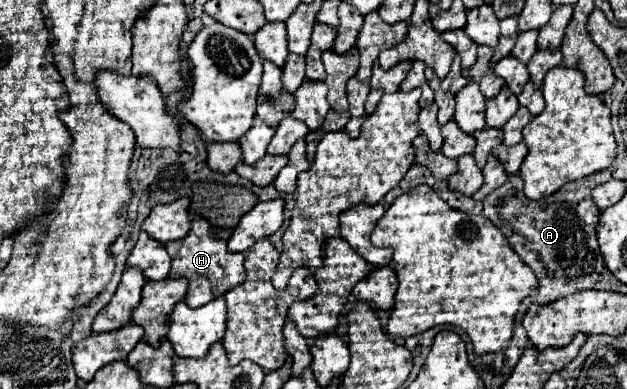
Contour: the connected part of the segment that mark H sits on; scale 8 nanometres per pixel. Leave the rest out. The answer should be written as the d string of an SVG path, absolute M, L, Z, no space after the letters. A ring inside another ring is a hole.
M194 225L194 229L192 229L184 239L166 243L166 251L168 251L170 259L172 259L170 277L186 277L186 279L190 281L188 293L186 293L186 299L184 299L190 307L202 307L202 305L210 303L212 299L224 295L226 291L238 287L238 285L246 279L246 271L244 271L244 253L230 253L228 247L226 247L226 241L228 241L230 233L232 233L230 229L220 229L220 231L218 231L218 229L210 229L210 231L206 231L204 227Z

